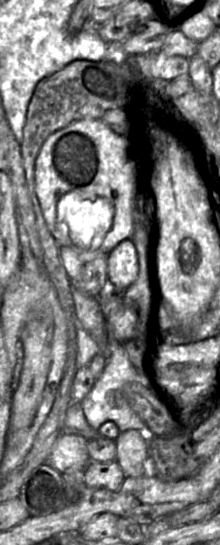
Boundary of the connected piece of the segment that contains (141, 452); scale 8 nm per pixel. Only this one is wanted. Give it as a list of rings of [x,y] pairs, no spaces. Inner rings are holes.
[[[129,430],[122,432],[116,439],[117,457],[125,478],[142,477],[150,473],[145,432]]]

